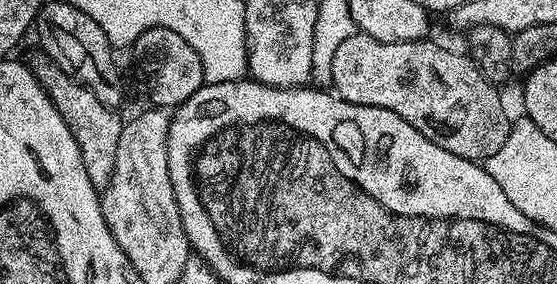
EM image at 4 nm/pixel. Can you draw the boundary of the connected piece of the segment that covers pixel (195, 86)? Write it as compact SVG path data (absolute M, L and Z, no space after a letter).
M151 27L143 31L143 35L133 41L131 52L133 61L137 64L137 73L145 84L150 106L172 110L191 99L191 95L195 95L195 91L199 91L206 84L203 63L195 47L191 47L191 43L183 39L183 35L175 35L175 31L167 27Z

